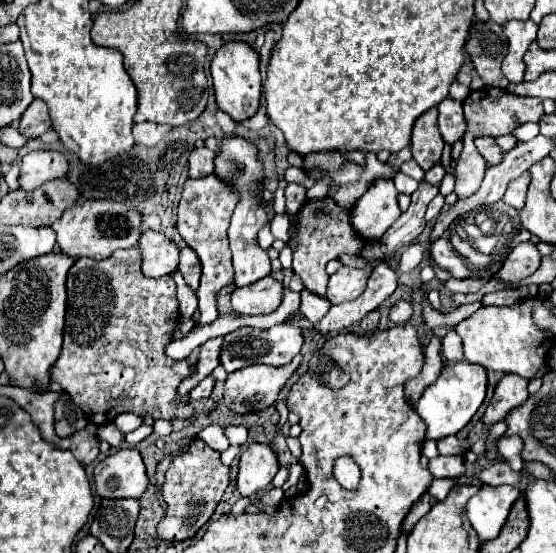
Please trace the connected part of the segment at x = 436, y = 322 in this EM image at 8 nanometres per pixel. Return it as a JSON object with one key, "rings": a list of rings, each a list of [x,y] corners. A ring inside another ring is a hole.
{"rings":[[[423,298],[423,319],[430,329],[445,325],[455,326],[479,308],[481,308],[481,302],[473,302],[473,304],[467,304],[467,306],[459,306],[459,310],[453,310],[451,314],[441,314],[431,307],[427,298]]]}

